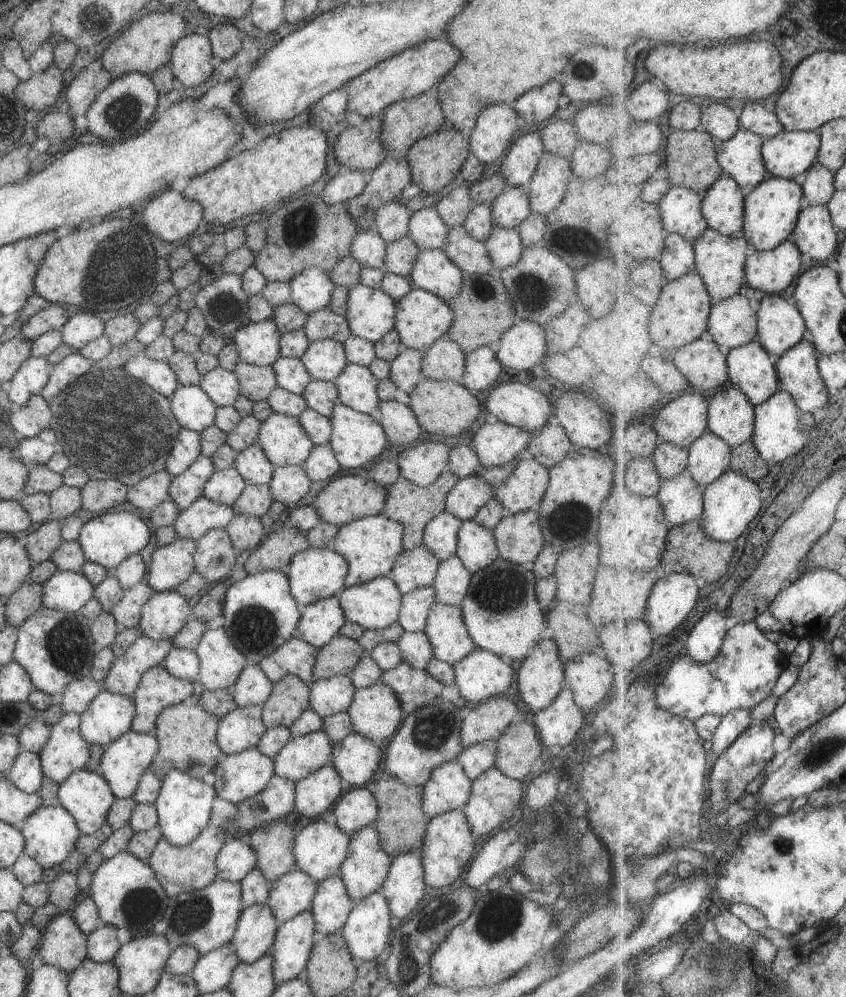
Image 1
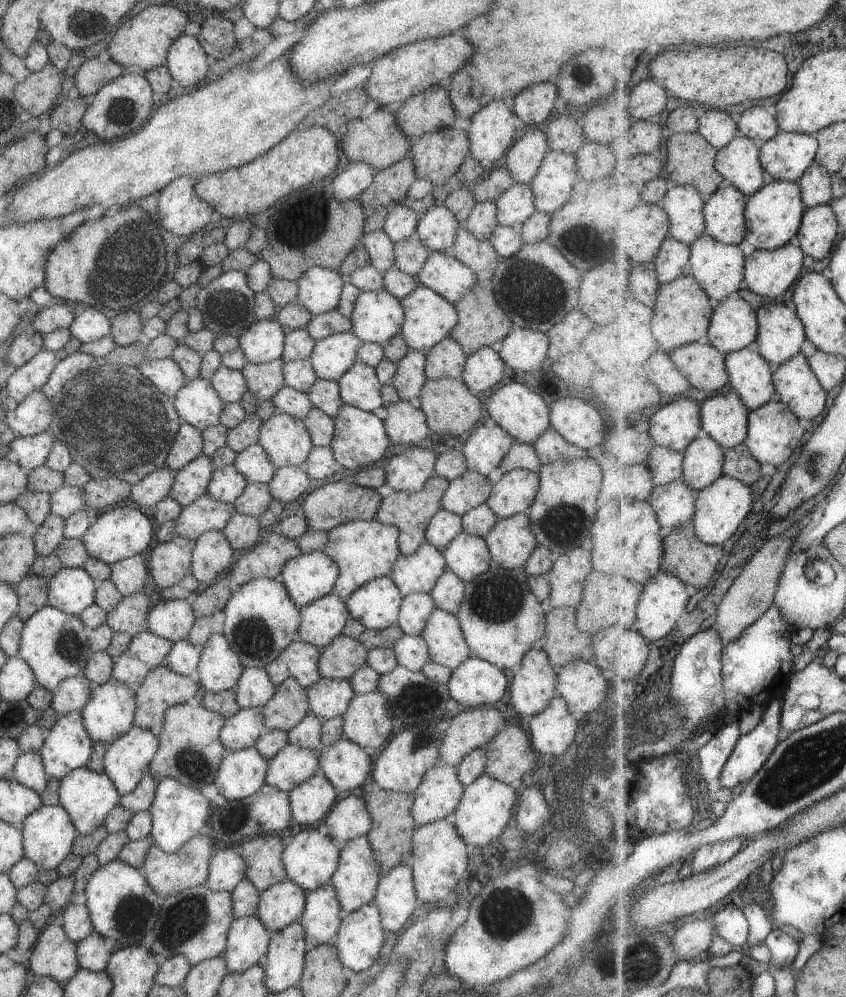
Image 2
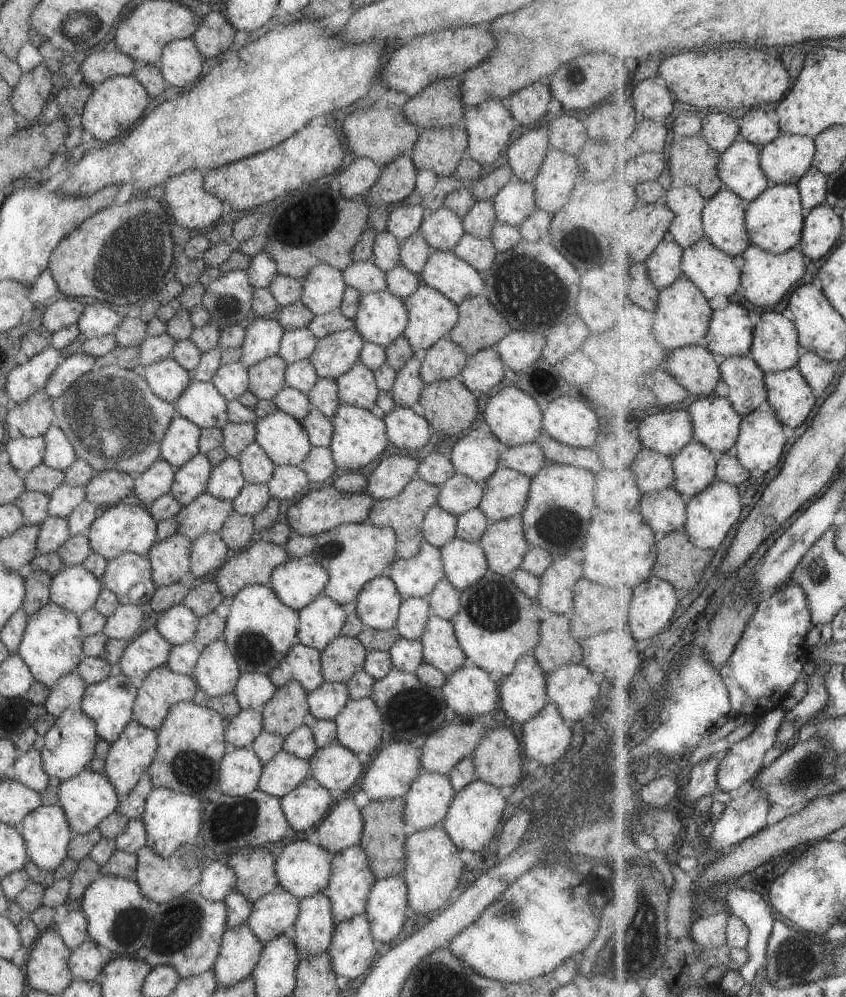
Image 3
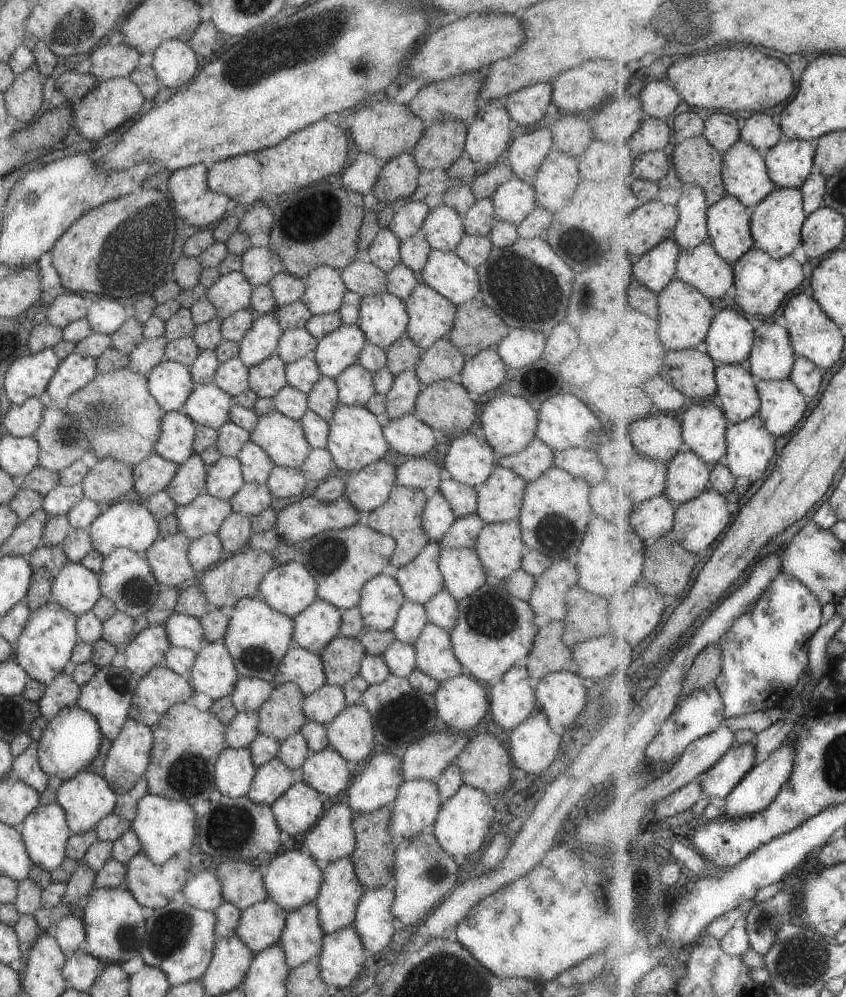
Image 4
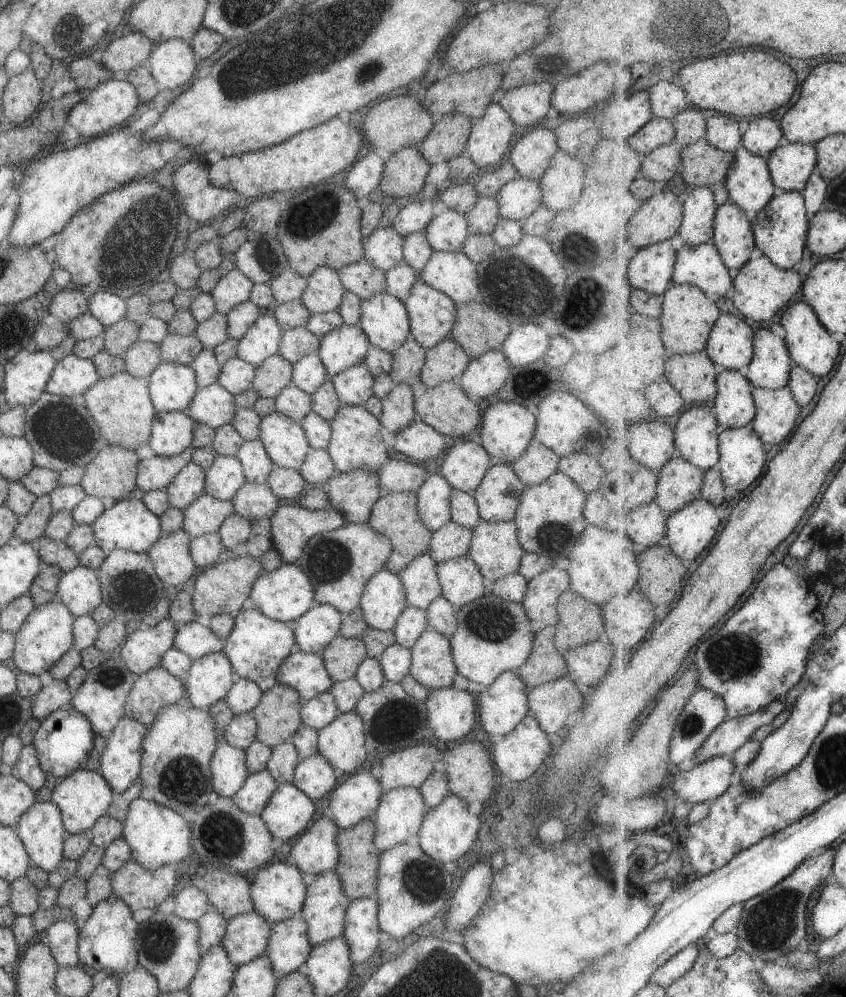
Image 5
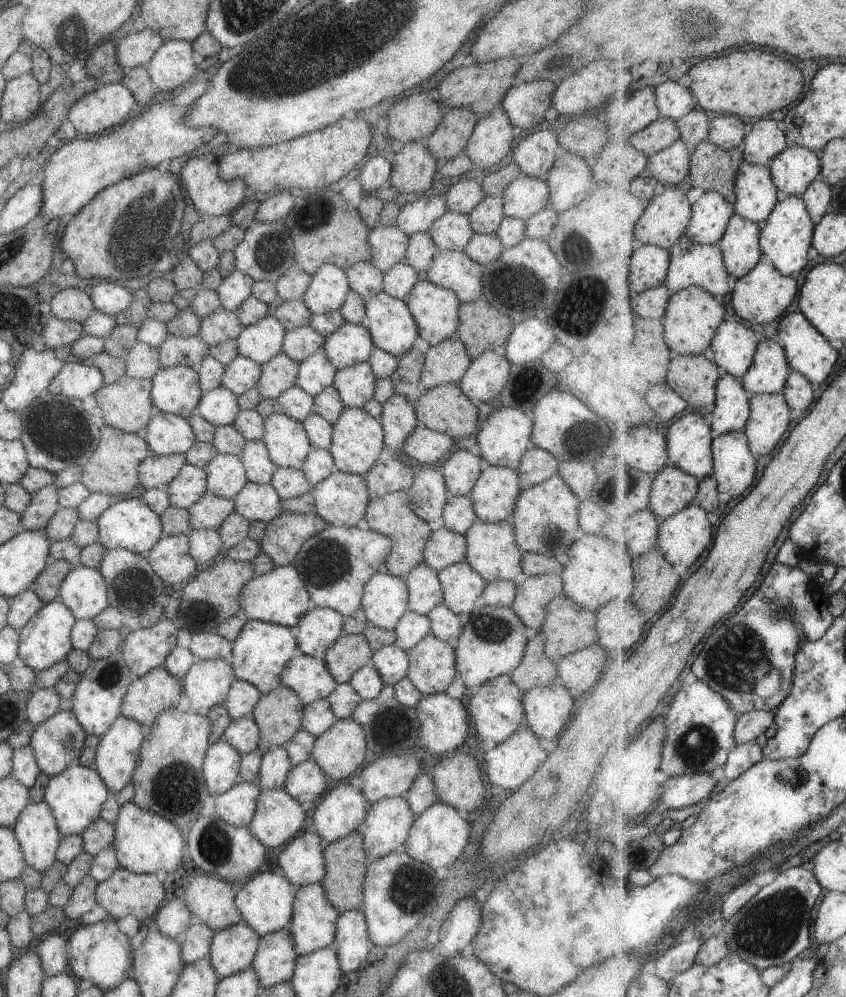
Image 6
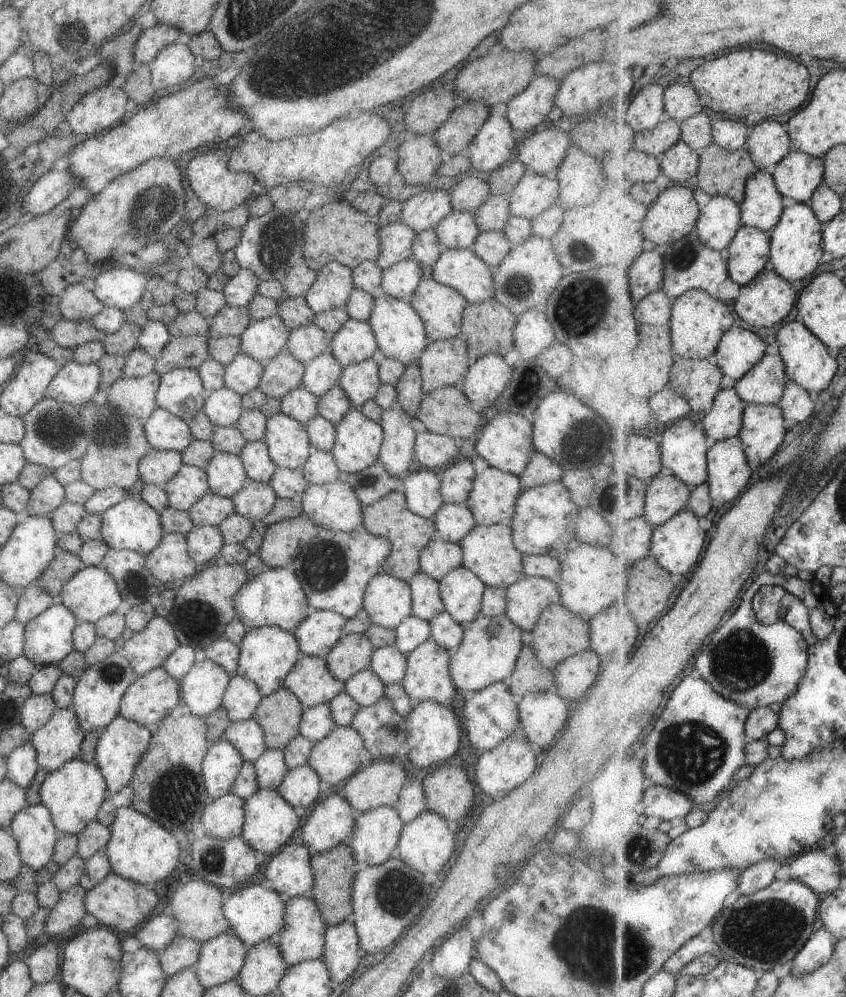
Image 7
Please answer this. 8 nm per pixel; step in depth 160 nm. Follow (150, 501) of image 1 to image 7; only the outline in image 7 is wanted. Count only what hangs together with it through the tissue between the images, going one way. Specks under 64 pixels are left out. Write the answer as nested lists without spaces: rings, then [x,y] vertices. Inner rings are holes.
[[[150,449],[139,459],[138,475],[146,485],[163,486],[183,465],[180,453]]]

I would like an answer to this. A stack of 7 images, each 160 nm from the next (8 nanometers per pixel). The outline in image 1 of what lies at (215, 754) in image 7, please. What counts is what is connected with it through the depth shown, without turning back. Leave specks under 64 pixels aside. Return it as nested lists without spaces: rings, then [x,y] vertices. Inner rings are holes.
[[[255,747],[225,755],[211,771],[216,796],[234,805],[261,792],[274,775],[272,759]]]

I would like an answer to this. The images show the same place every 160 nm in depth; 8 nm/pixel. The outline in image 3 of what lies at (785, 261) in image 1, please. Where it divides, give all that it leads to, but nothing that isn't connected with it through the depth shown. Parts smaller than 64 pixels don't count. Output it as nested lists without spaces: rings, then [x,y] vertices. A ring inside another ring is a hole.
[[[751,245],[741,254],[742,268],[742,288],[741,295],[755,306],[763,306],[766,310],[777,306],[795,286],[797,282],[805,276],[805,259],[802,250],[788,250],[777,254],[769,252],[757,245]]]

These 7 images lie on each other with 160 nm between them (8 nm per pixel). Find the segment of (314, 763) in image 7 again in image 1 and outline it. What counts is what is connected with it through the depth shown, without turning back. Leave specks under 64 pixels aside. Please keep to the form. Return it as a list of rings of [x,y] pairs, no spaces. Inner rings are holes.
[[[379,682],[357,689],[346,711],[350,718],[352,730],[363,738],[372,740],[380,749],[383,748],[385,740],[389,740],[391,734],[397,730],[403,718],[395,693],[391,688]]]

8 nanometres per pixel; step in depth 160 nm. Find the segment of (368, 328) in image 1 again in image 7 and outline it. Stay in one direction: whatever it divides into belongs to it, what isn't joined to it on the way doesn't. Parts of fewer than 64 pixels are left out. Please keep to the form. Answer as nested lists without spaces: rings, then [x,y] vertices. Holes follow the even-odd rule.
[[[381,293],[373,301],[366,321],[371,327],[378,348],[377,355],[398,360],[405,366],[415,363],[421,351],[431,342],[425,336],[423,323],[411,308],[409,300],[396,299]]]

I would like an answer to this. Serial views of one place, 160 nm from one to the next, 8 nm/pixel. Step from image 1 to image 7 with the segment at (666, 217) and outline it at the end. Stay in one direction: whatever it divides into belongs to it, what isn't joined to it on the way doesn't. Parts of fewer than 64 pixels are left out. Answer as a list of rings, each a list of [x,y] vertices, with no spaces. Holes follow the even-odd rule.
[[[727,195],[712,197],[701,214],[695,232],[709,248],[725,253],[743,225],[740,204]]]

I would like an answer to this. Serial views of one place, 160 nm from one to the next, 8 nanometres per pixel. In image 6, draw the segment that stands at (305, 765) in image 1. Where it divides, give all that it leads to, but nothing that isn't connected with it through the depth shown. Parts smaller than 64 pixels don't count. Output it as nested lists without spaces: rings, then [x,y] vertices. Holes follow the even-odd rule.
[[[238,781],[227,792],[214,796],[213,816],[234,827],[246,826],[254,815],[256,798],[263,789],[256,781]]]

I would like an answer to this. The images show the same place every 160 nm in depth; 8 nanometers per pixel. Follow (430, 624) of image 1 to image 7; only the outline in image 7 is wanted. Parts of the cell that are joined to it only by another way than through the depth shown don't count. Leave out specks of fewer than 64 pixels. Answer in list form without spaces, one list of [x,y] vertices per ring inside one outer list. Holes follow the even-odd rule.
[[[427,639],[405,655],[406,671],[400,680],[405,694],[419,701],[448,705],[457,690],[448,673],[451,653]]]

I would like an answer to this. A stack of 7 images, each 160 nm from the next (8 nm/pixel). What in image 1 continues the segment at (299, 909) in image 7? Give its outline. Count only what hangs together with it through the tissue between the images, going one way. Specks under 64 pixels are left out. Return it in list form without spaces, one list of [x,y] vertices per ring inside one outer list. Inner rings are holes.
[[[365,825],[349,835],[348,851],[338,868],[338,875],[346,893],[356,902],[378,890],[392,858],[380,847],[373,825]]]

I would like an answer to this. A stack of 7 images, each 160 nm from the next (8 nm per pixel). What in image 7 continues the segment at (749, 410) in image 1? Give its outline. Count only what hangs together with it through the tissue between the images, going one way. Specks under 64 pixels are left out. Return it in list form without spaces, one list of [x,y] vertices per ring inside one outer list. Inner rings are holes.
[[[684,418],[668,427],[661,428],[658,435],[665,472],[684,480],[693,488],[708,480],[708,452],[715,442],[707,436],[701,423]]]

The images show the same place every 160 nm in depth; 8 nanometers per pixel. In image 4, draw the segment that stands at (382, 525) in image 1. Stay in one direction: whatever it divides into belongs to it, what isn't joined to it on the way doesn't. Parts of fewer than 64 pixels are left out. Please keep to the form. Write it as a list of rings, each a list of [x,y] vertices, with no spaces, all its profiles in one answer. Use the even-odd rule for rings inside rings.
[[[367,525],[323,531],[301,541],[299,545],[300,563],[317,583],[316,598],[342,611],[356,606],[361,587],[365,581],[381,573],[395,547],[390,536],[375,532]]]

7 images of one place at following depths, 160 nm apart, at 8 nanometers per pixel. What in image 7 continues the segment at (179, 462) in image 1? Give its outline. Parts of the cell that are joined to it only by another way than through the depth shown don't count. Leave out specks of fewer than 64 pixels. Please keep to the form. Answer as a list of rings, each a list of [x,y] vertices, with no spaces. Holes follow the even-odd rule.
[[[155,407],[141,425],[151,449],[180,453],[194,439],[188,424],[165,409]]]

